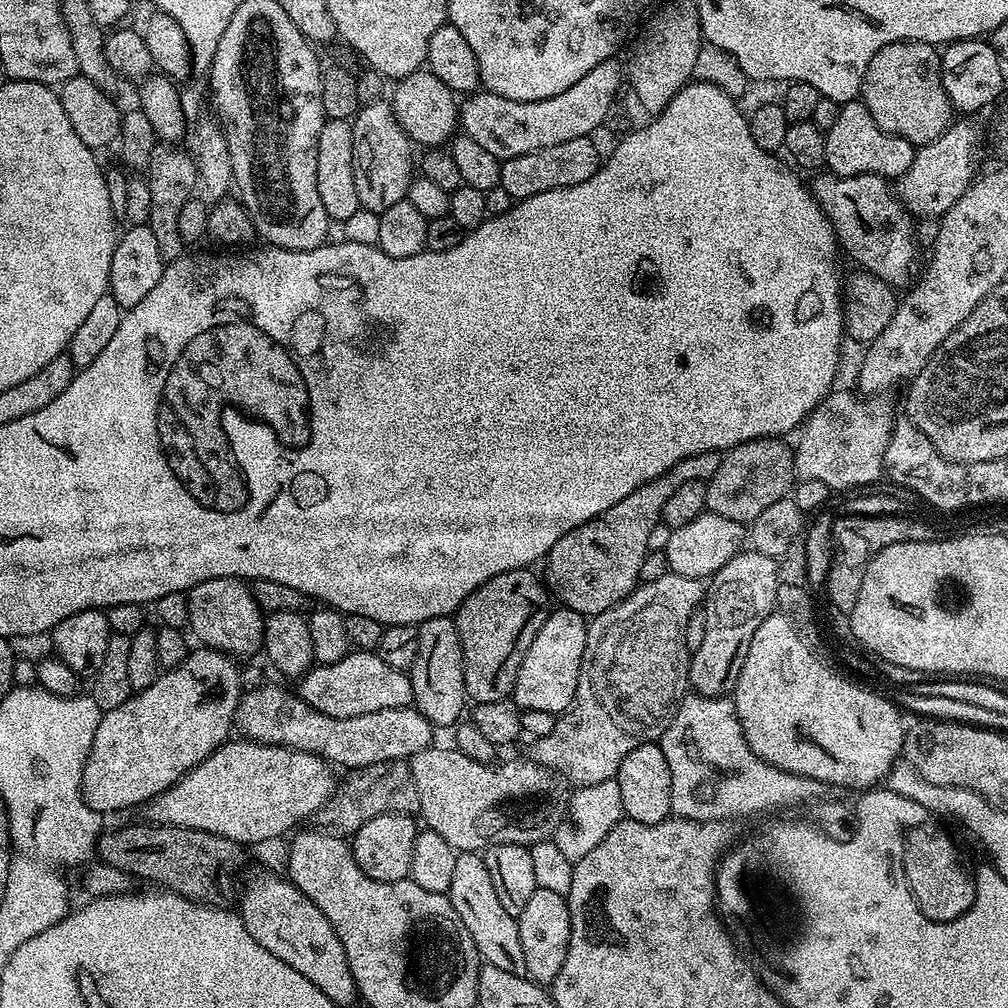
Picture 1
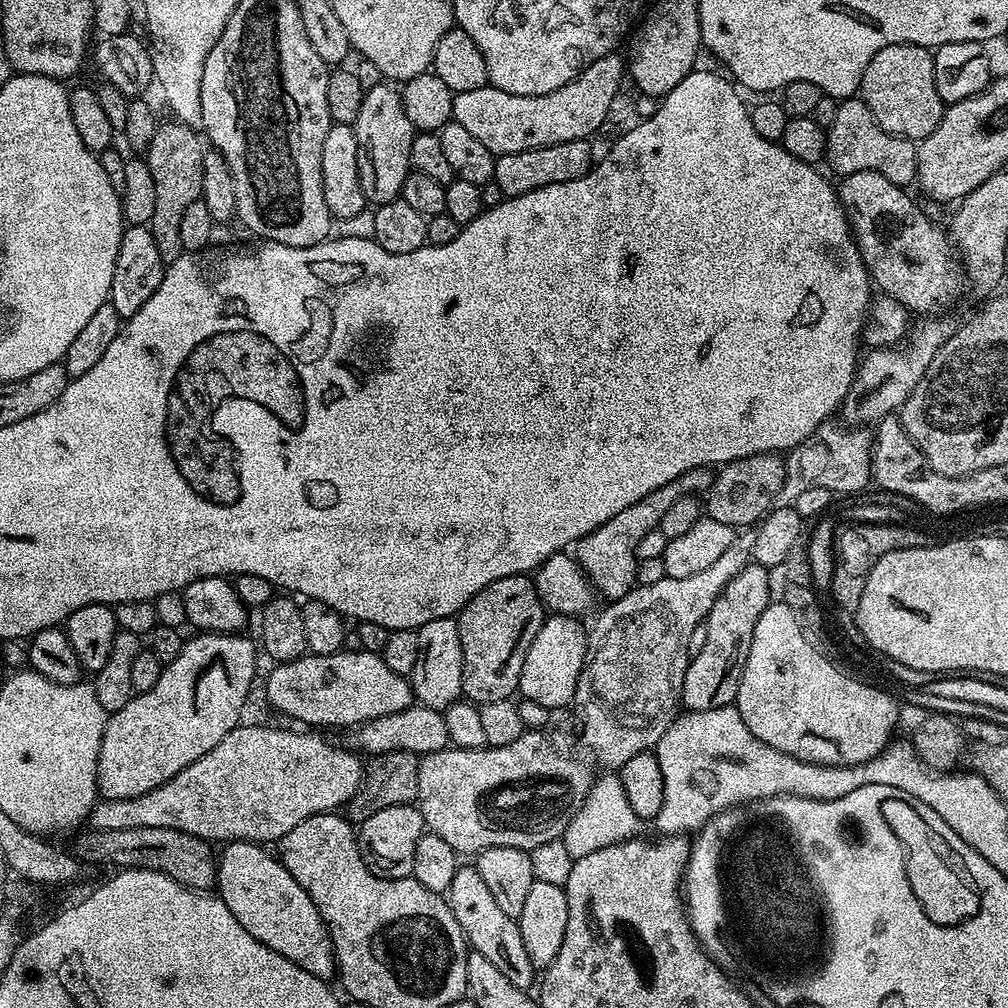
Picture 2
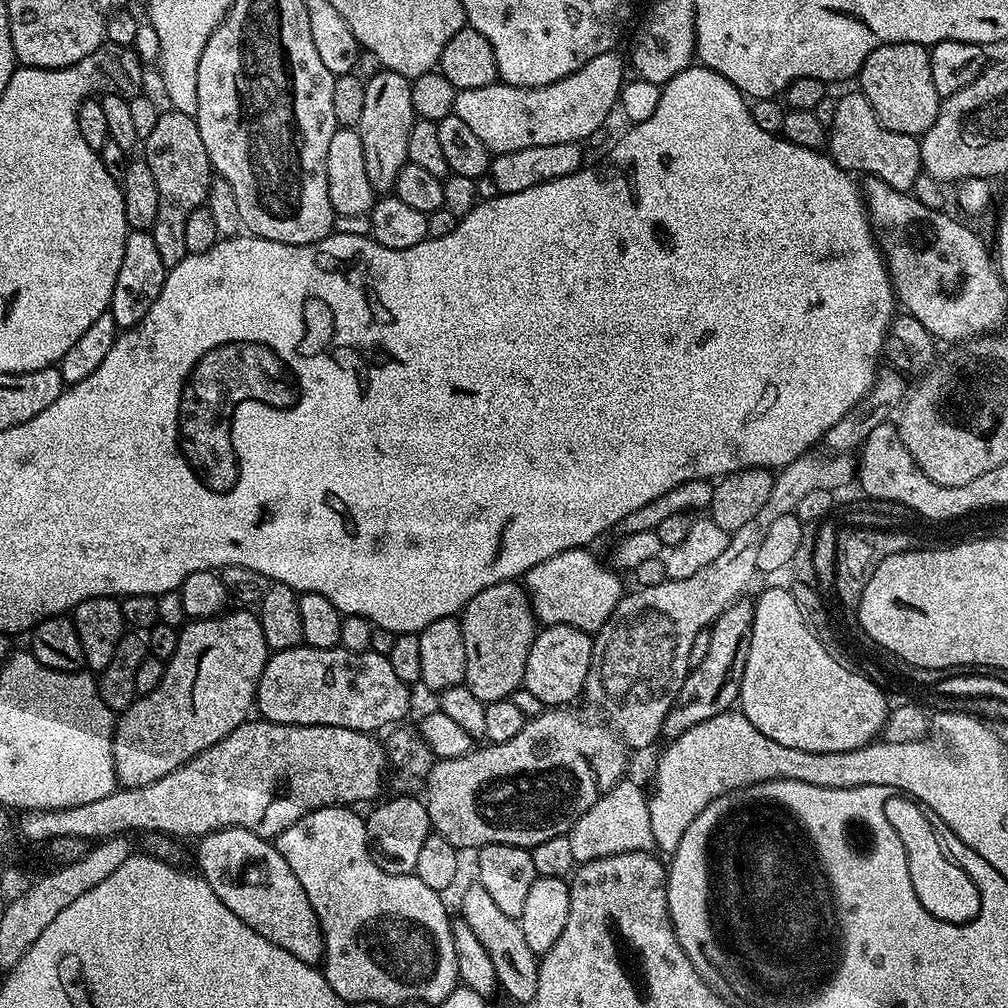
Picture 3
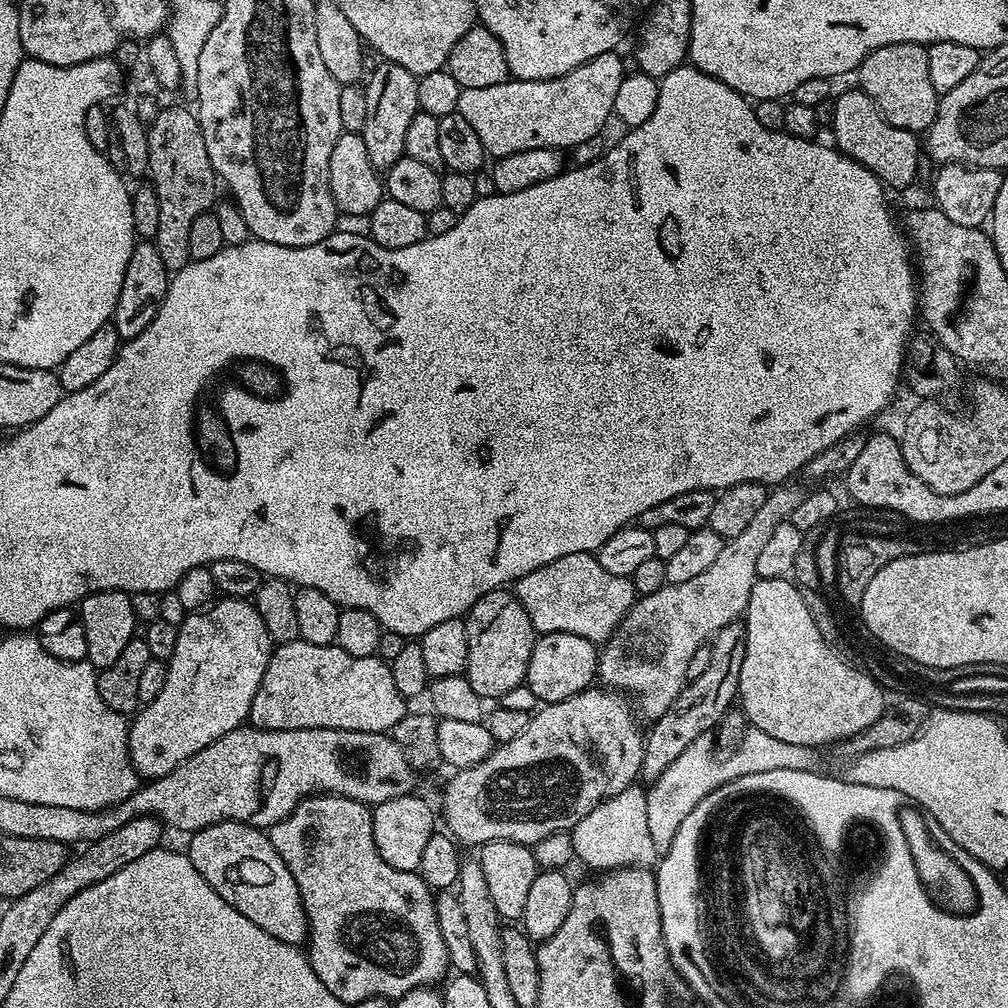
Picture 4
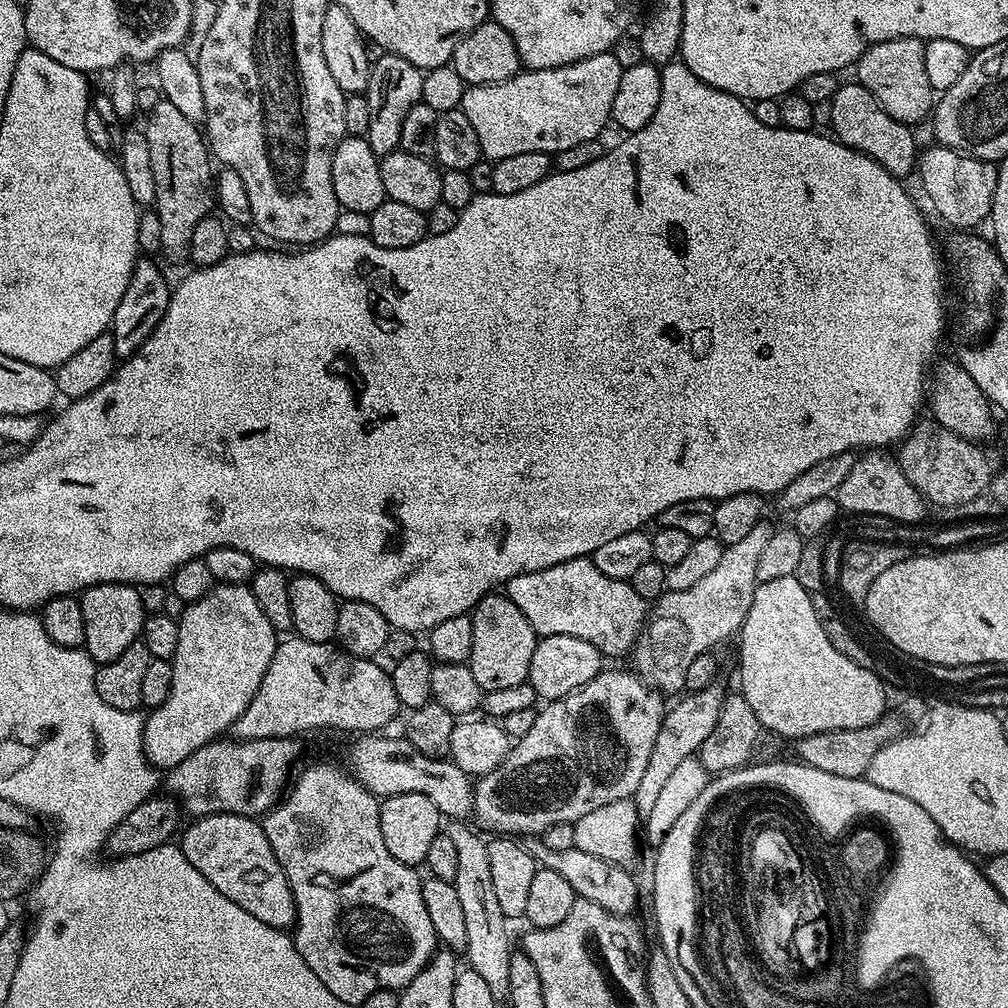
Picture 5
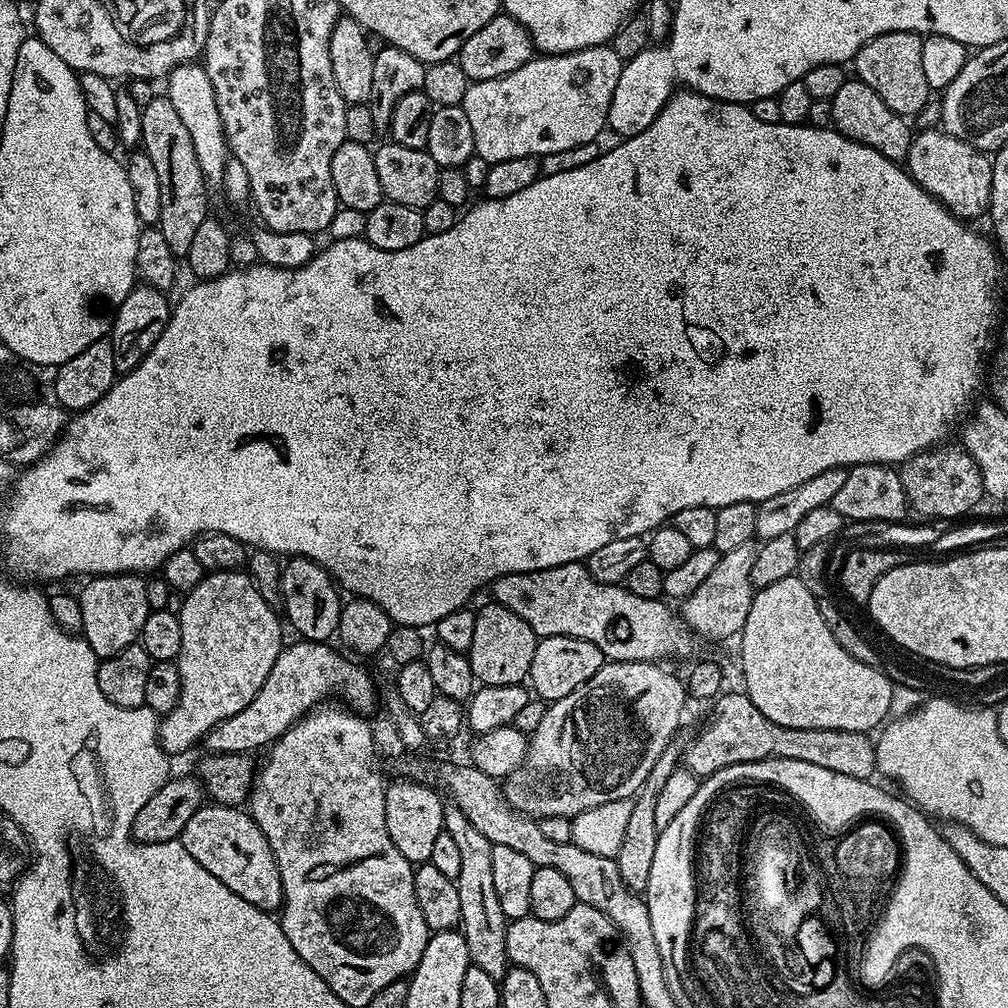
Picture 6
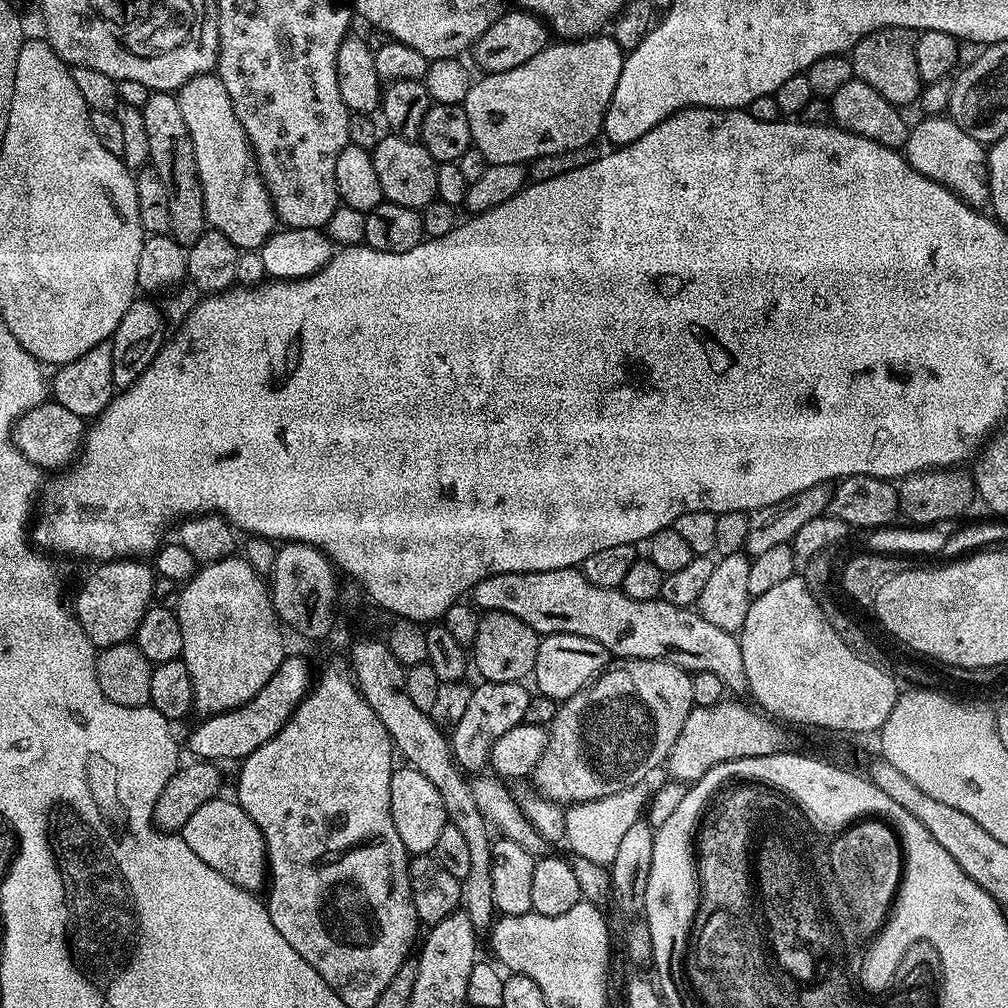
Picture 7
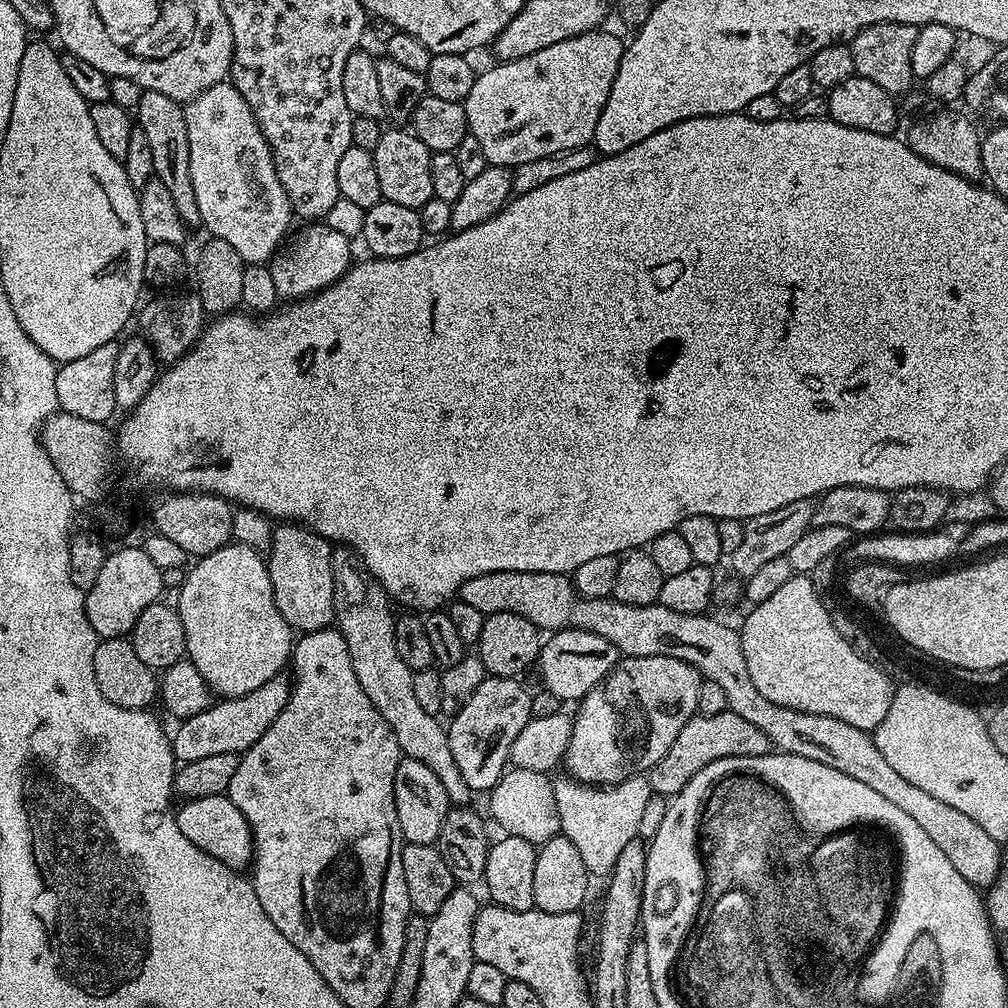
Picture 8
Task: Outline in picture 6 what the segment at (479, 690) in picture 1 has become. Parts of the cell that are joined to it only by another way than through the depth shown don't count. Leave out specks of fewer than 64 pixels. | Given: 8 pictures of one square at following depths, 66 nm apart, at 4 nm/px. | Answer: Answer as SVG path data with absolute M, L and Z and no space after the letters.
M488 602L484 609L476 612L474 642L470 642L466 653L472 672L481 685L490 687L523 685L528 680L530 662L534 662L537 634L514 614L505 604Z

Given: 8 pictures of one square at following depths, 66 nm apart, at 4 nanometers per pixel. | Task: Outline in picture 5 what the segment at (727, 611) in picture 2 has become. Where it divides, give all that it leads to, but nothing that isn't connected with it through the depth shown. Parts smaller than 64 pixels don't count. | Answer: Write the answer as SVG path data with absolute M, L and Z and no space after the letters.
M719 683L707 684L702 690L681 695L676 705L669 707L664 715L662 726L658 730L658 738L654 741L654 750L650 752L650 766L646 766L642 779L638 781L638 790L631 800L636 803L636 809L641 818L647 818L653 809L660 791L664 789L667 780L674 775L674 769L682 762L693 759L699 753L706 738L714 731L726 697L725 690L719 688Z

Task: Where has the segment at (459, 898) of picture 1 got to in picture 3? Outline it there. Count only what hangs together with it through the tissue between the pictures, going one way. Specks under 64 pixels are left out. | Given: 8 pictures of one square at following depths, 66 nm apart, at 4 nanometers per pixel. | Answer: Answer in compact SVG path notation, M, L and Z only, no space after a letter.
M472 882L461 894L458 916L466 922L466 926L470 926L470 930L474 930L478 942L482 942L482 946L490 954L490 962L494 962L496 978L502 992L520 1004L531 1005L538 990L540 965L537 953L530 950L530 945L522 934L520 921L502 914L502 909L490 899L490 893L478 882Z

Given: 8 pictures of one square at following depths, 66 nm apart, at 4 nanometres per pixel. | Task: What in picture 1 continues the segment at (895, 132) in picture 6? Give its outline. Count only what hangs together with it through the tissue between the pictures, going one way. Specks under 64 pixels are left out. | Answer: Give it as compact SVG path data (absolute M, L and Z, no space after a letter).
M859 98L852 100L849 104L840 105L838 118L834 121L834 126L830 126L830 130L824 133L824 141L826 142L824 163L827 171L836 176L874 174L885 178L898 178L902 174L906 174L906 170L910 170L910 162L914 162L916 157L914 145L906 142L906 138L898 138L894 134L882 130L882 126L878 126L878 122L874 122L874 114L870 114L870 110L866 110L864 101Z

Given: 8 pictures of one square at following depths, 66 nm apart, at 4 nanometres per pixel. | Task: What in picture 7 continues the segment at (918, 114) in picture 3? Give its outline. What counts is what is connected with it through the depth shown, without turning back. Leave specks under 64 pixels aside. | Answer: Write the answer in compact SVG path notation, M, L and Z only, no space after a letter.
M883 28L866 34L866 38L859 40L850 53L855 79L866 82L866 86L874 86L874 90L878 90L886 102L897 106L915 105L922 89L916 37L917 33L911 28Z

